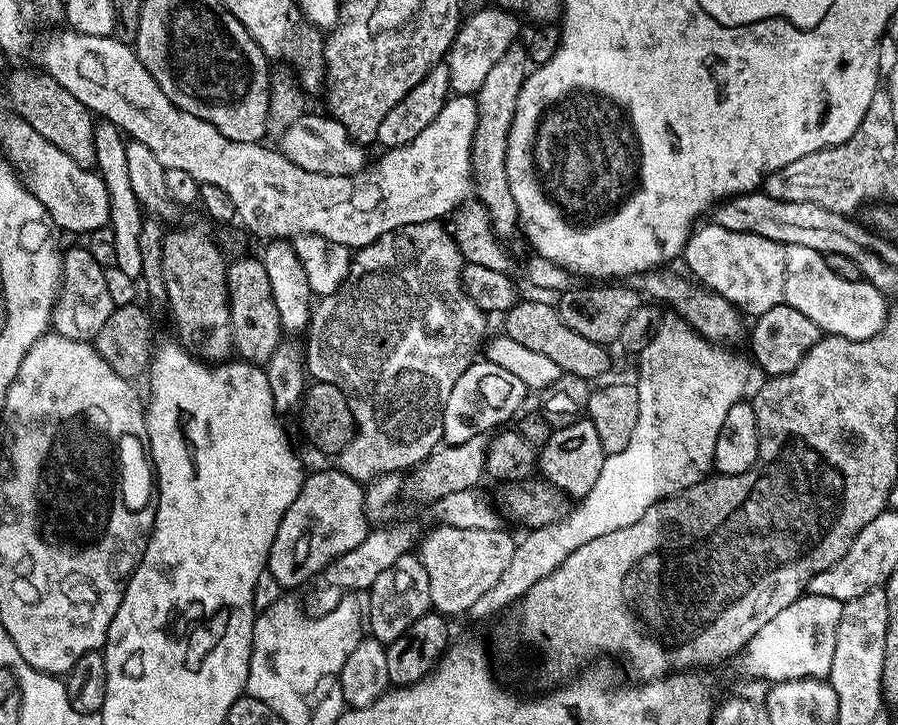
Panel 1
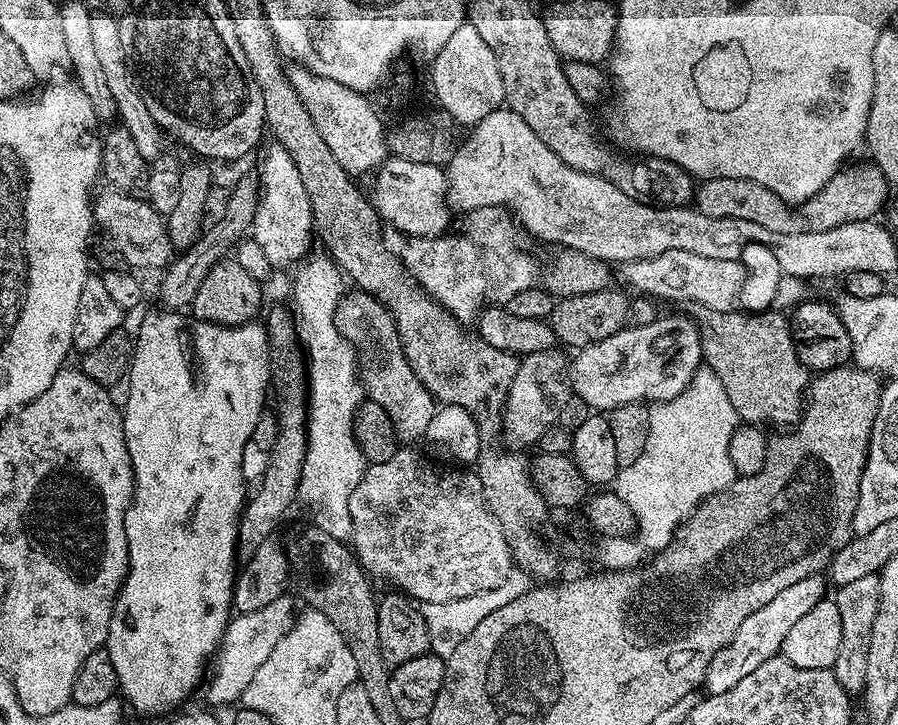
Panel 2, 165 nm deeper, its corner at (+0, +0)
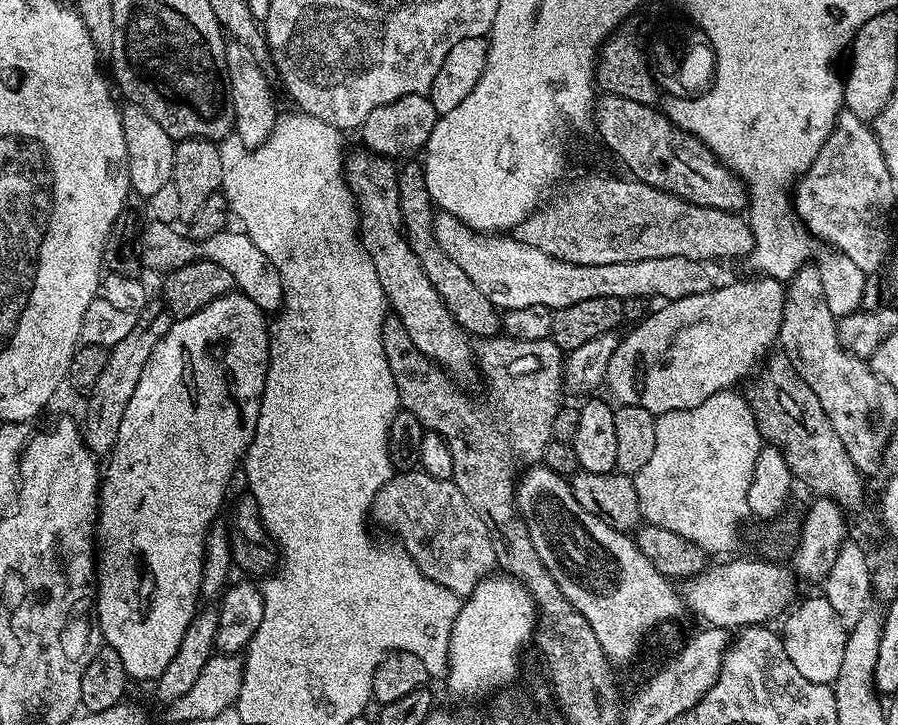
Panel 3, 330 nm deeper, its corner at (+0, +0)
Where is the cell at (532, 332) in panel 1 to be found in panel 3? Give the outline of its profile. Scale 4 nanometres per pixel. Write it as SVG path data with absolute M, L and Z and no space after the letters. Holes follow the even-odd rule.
M404 162L399 165L396 177L398 178L398 202L402 206L404 237L410 242L410 250L414 250L414 254L418 256L418 262L422 264L422 270L426 270L426 278L430 278L430 286L434 286L434 290L438 290L446 310L450 310L450 314L456 319L458 326L464 329L469 337L491 338L501 331L501 313L486 298L486 294L482 294L482 290L478 290L478 286L474 286L474 282L470 282L470 274L466 274L466 270L462 270L462 266L458 266L458 262L454 262L454 258L450 258L450 254L446 254L446 250L442 250L442 246L438 246L434 223L434 205L430 194L426 190L423 163L408 163L412 162Z

